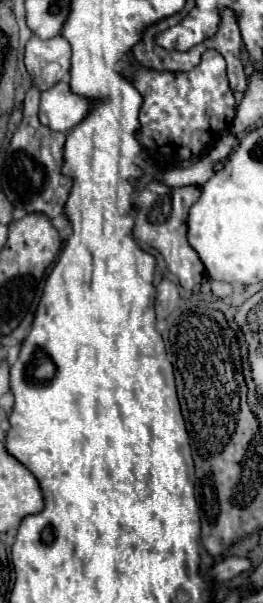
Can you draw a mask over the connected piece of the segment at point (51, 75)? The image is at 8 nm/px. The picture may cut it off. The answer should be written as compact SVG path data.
M32 36L26 44L24 64L26 70L32 74L36 88L44 92L68 76L70 44L62 36L50 40L40 40L38 36Z

